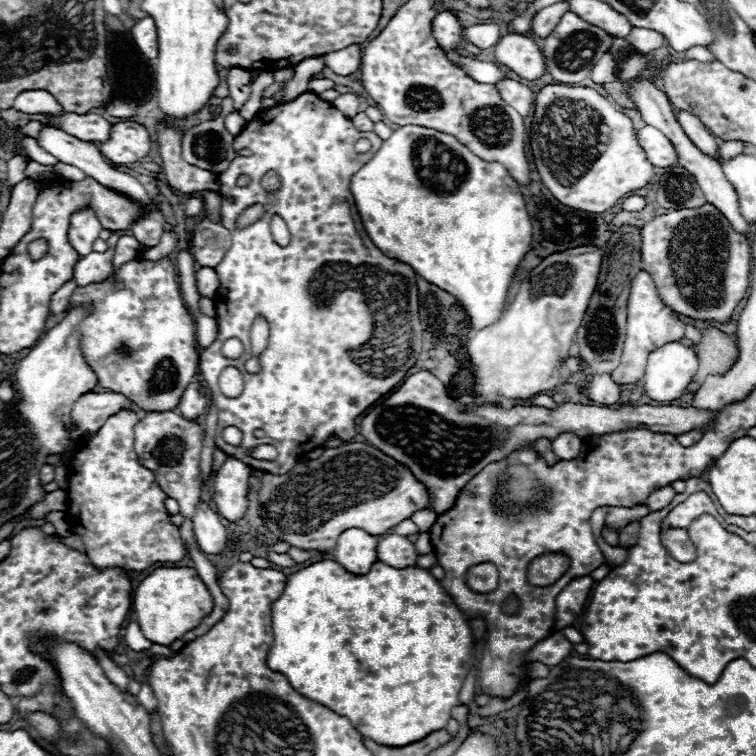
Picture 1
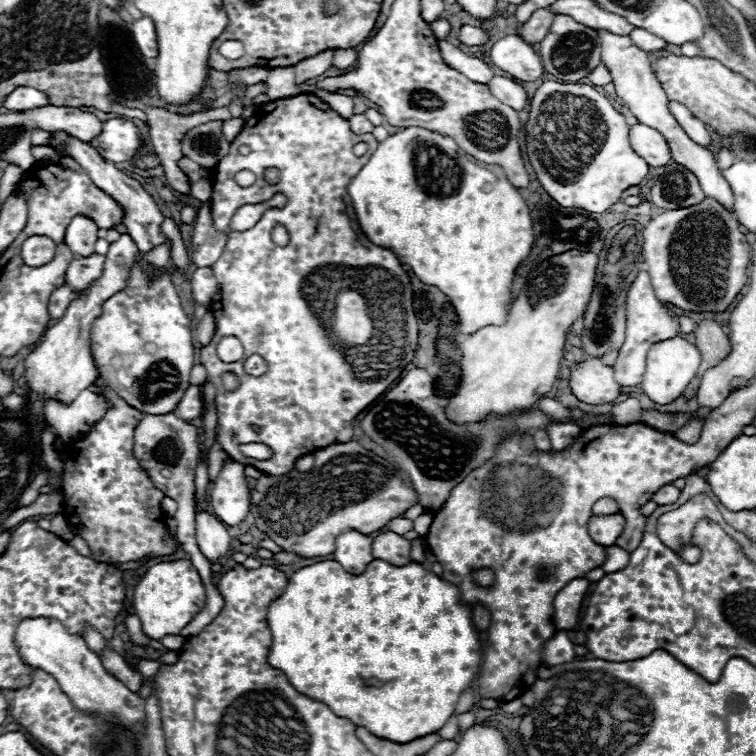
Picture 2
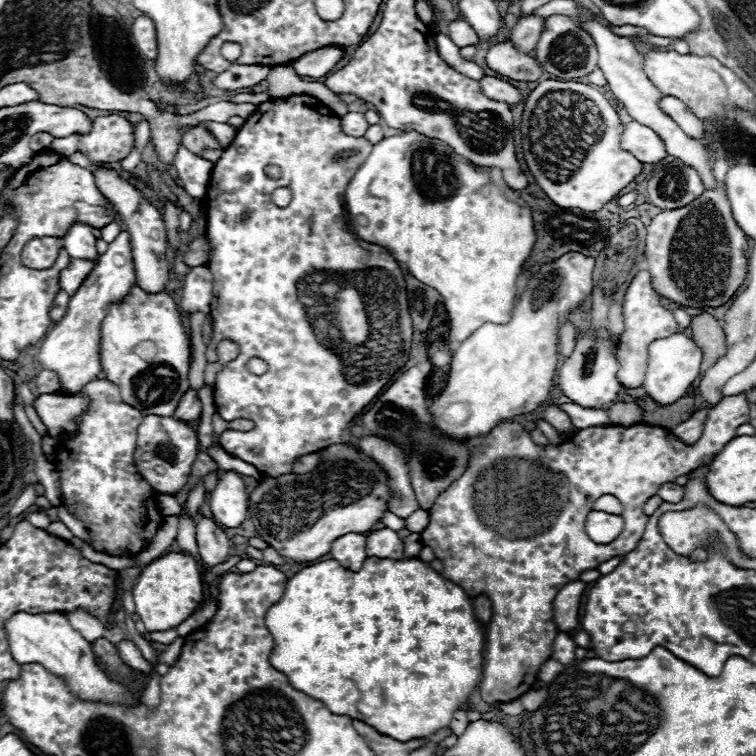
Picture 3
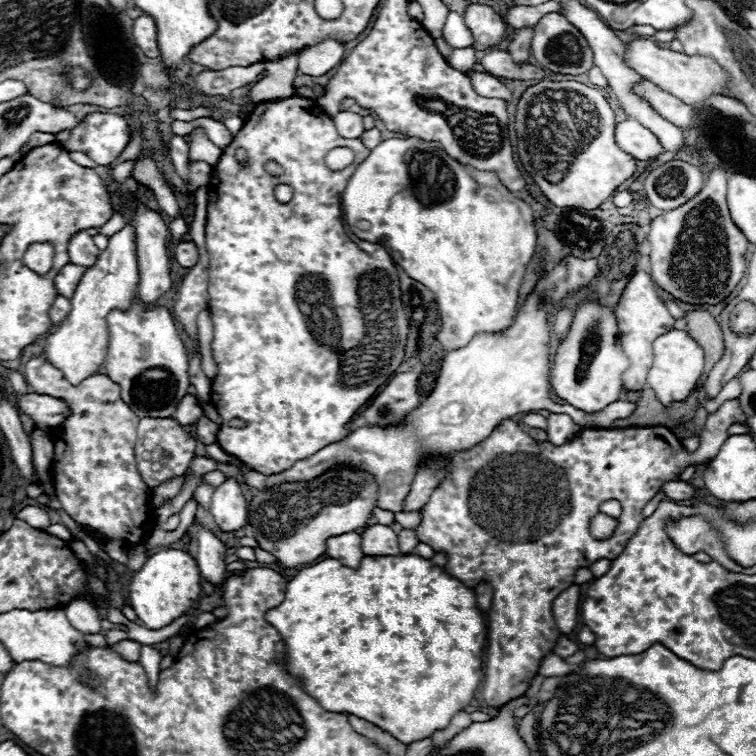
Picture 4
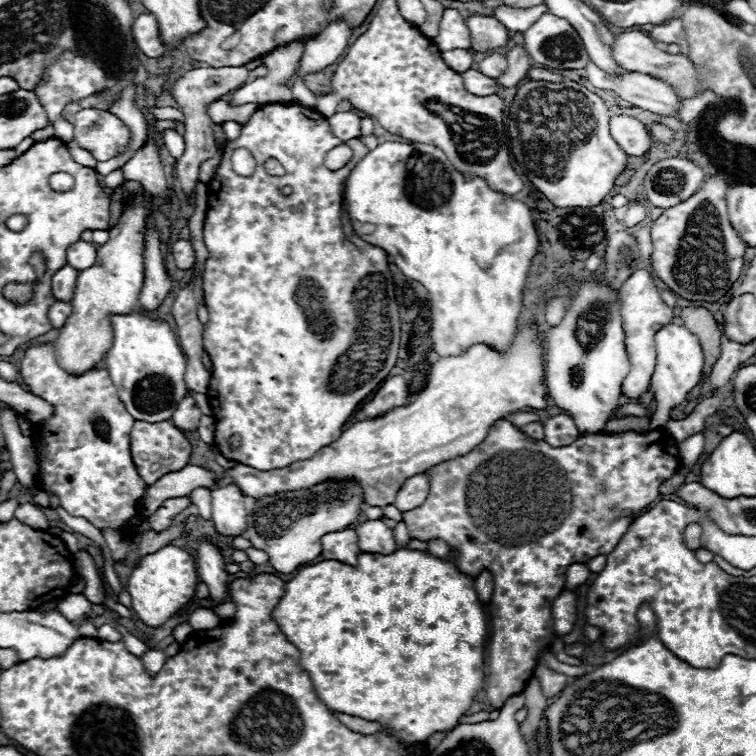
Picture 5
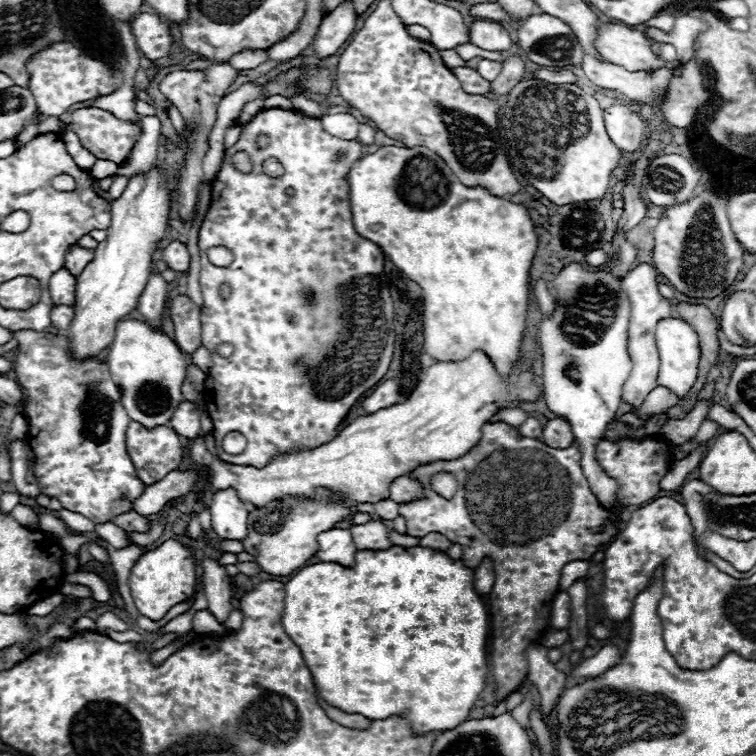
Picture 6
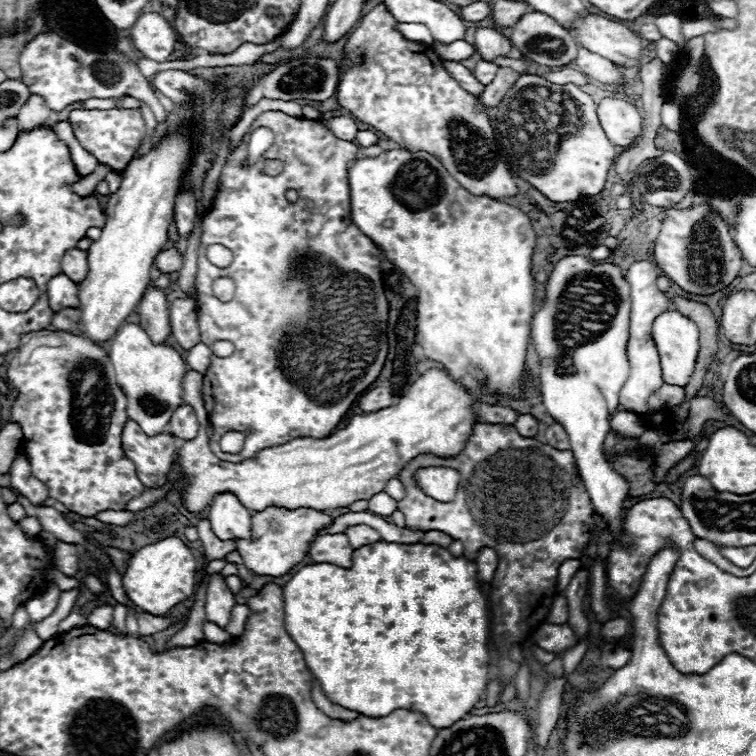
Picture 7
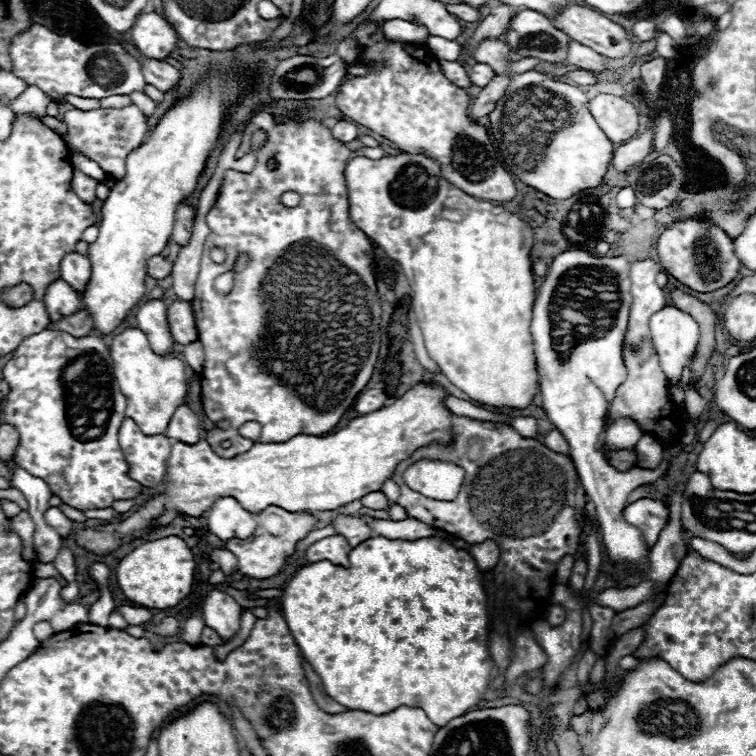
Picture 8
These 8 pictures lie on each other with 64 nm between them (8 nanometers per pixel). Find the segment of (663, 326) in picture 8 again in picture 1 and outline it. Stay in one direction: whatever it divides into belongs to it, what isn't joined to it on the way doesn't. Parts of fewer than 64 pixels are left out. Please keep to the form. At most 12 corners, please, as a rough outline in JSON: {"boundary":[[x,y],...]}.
{"boundary":[[694,348],[650,352],[642,384],[652,400],[676,400],[696,370]]}

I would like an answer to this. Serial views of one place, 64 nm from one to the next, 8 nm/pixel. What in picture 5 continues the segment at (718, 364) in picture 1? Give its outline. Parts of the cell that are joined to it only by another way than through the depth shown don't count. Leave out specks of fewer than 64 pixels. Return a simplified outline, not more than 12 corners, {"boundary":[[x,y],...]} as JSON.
{"boundary":[[682,308],[698,336],[704,372],[720,358],[722,330],[706,308]]}

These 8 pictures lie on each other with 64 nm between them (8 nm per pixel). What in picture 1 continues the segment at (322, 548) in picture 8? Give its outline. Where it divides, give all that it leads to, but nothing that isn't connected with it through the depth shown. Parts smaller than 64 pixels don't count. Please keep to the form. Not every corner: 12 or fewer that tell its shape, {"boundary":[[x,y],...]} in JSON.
{"boundary":[[346,530],[334,560],[352,574],[364,574],[378,562],[378,536]]}

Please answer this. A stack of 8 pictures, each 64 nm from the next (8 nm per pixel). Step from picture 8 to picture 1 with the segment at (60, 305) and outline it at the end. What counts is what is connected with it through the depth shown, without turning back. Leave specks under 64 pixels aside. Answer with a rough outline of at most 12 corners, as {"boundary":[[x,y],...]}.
{"boundary":[[112,232],[106,252],[82,256],[74,282],[92,284],[112,274],[112,256],[119,236]]}

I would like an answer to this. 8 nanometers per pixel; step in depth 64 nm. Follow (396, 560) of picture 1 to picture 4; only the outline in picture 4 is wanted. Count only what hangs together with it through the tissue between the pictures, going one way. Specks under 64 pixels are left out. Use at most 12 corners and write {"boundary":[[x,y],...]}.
{"boundary":[[368,526],[362,536],[366,556],[400,556],[390,526]]}

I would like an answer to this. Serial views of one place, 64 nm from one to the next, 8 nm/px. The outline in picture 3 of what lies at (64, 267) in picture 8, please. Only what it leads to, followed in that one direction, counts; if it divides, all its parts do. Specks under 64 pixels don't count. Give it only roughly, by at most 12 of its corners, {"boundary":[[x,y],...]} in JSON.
{"boundary":[[76,222],[62,238],[70,258],[98,260],[92,226]]}

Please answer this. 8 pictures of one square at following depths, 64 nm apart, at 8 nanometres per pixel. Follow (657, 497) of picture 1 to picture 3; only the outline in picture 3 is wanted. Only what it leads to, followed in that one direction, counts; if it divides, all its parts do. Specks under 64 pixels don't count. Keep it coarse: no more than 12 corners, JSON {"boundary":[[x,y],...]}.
{"boundary":[[664,484],[656,492],[664,502],[676,502],[684,496],[684,486]]}

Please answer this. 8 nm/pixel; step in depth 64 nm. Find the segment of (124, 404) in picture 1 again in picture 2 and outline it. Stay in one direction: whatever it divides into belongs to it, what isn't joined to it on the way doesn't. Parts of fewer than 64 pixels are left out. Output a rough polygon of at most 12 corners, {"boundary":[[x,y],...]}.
{"boundary":[[82,390],[70,406],[46,402],[44,418],[64,442],[104,418],[110,404]]}

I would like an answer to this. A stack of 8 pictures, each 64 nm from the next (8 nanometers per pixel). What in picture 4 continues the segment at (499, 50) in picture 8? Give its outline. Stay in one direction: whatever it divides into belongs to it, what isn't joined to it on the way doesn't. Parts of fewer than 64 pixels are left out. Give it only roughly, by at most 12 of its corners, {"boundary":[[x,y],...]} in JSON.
{"boundary":[[468,4],[464,22],[472,46],[488,50],[508,28],[486,4]]}

